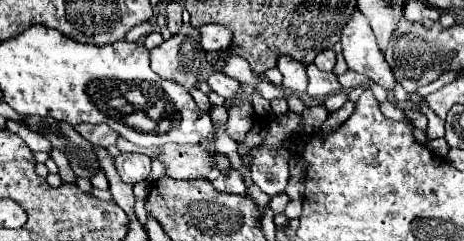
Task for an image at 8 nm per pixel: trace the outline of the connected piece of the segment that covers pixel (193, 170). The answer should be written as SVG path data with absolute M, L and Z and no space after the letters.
M167 143L165 147L159 147L155 159L165 165L165 175L173 179L199 179L207 177L213 169L213 161L201 145Z

